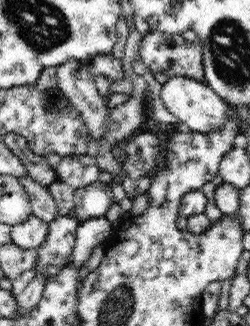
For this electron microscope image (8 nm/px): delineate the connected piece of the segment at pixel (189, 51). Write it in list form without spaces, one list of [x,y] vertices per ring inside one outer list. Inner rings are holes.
[[[150,31],[142,36],[138,52],[158,84],[163,85],[174,76],[198,81],[204,78],[202,51],[197,40],[187,42],[181,35]]]

